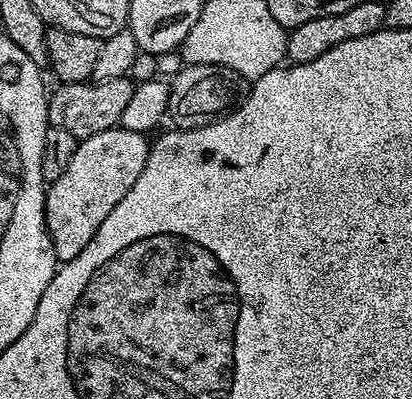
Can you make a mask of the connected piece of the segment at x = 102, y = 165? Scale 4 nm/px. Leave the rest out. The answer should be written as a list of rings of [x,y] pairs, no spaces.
[[[122,128],[97,132],[97,136],[80,141],[77,152],[73,152],[73,160],[69,160],[69,168],[65,168],[65,172],[46,187],[47,231],[60,263],[73,260],[73,256],[81,256],[81,248],[85,248],[85,244],[89,244],[89,240],[102,230],[105,216],[109,216],[109,212],[121,204],[125,194],[133,190],[137,176],[145,170],[145,160],[149,160],[150,151],[148,135]]]

